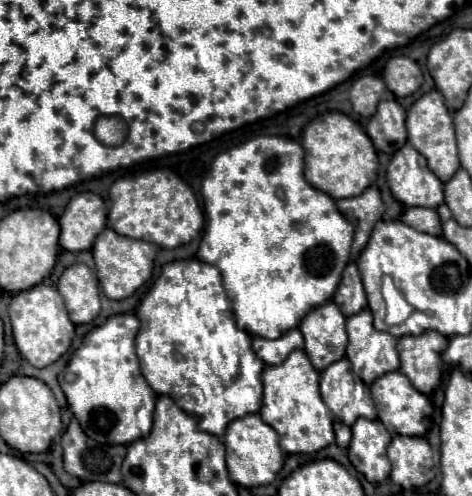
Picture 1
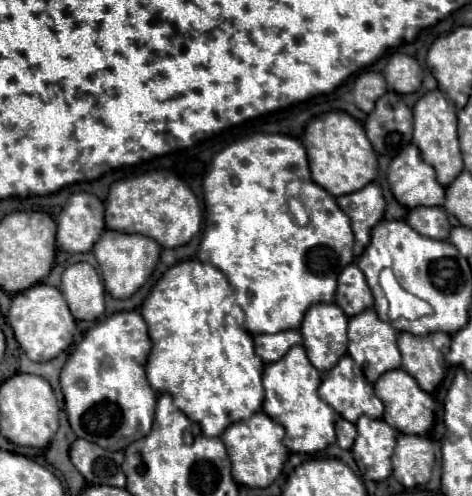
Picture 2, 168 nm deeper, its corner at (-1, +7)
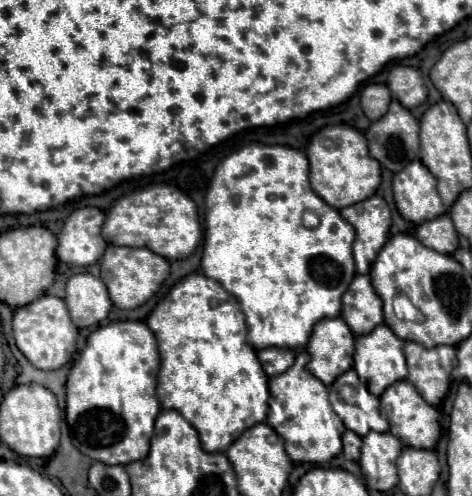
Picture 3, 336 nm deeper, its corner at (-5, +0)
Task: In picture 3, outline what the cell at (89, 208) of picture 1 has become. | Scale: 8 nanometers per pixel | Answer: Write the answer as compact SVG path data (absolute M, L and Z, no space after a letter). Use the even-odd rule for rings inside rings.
M84 206L74 210L58 234L58 260L70 266L90 266L98 262L108 246L102 238L104 220L106 214L100 208Z

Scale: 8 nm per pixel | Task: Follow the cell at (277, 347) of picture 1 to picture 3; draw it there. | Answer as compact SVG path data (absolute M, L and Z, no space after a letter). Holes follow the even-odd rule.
M264 348L258 350L258 360L268 376L276 376L292 366L292 360L296 358L296 352L290 348Z

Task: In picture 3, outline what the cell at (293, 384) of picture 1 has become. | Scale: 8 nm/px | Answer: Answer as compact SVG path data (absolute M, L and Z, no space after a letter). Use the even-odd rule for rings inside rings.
M300 350L296 354L296 362L286 372L270 378L268 388L274 402L268 412L268 424L286 440L286 452L294 462L326 464L342 452L340 438L346 428L328 402L328 388L308 372L308 360L308 352Z

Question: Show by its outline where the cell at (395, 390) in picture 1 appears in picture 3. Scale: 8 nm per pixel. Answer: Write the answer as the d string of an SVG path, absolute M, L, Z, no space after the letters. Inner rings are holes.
M400 380L384 390L380 396L380 412L390 422L390 432L402 440L402 444L412 448L435 448L443 432L446 432L450 425L450 416L443 414L438 416L438 410L430 406L418 392L412 388L408 380Z

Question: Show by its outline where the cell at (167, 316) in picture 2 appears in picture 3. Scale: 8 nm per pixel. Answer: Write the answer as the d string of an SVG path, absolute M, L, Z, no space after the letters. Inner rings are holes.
M188 274L182 278L164 298L158 308L148 316L146 324L158 338L160 372L156 396L162 408L178 410L200 434L202 448L206 452L224 452L244 430L258 422L268 424L268 412L274 396L270 394L270 378L260 368L254 348L246 342L246 320L236 300L228 300L230 294L212 278L204 274Z

